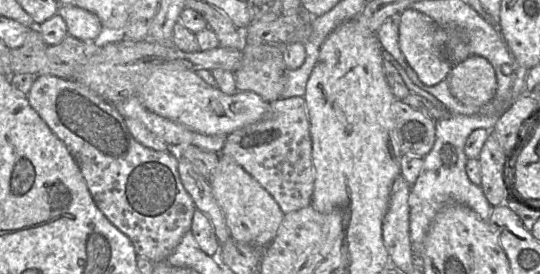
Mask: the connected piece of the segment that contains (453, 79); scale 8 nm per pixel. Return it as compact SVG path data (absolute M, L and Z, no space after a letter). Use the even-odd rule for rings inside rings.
M470 56L454 65L446 80L454 97L466 106L486 108L496 95L495 70L480 56Z

